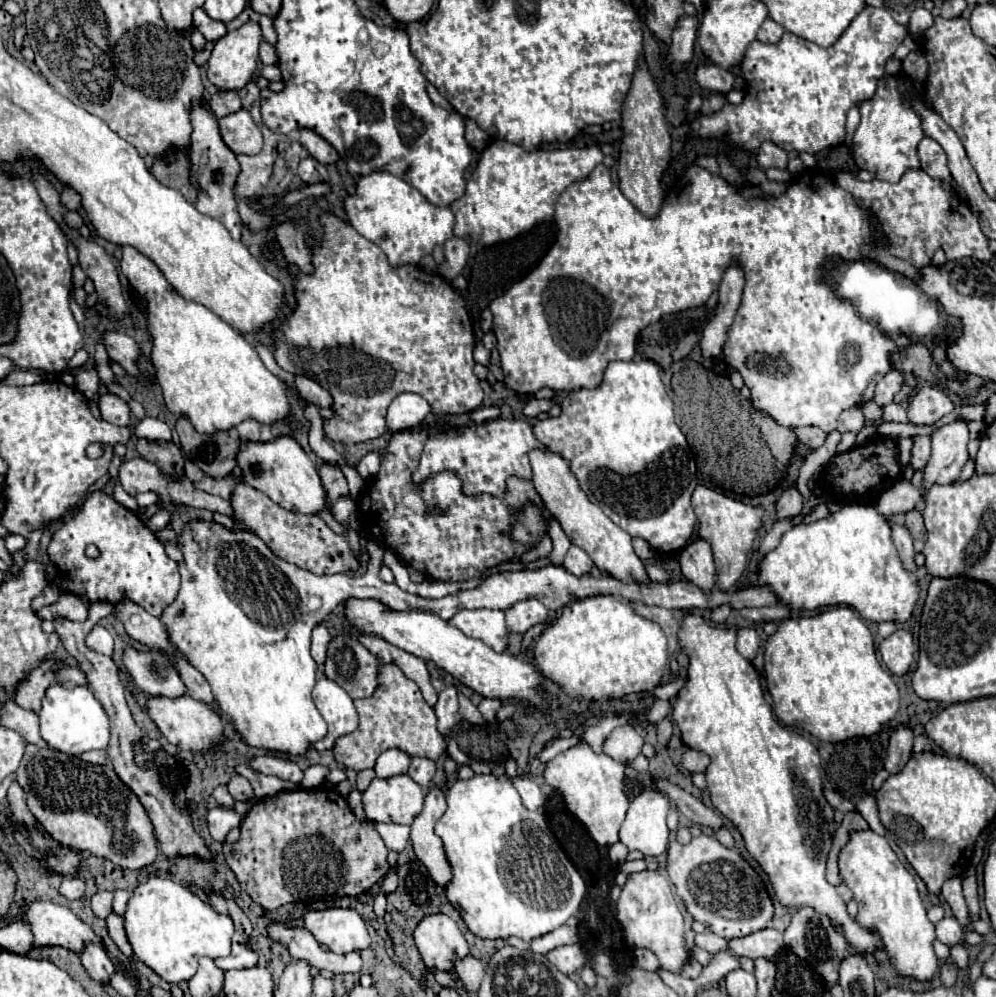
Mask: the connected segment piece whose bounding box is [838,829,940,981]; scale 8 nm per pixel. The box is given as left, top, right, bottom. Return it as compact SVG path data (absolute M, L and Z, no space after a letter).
M870 829L854 833L854 839L850 839L850 843L846 843L846 847L840 851L838 865L844 883L852 889L858 903L856 921L866 929L878 931L896 973L916 981L932 981L940 969L932 947L936 939L934 923L930 923L926 917L914 877L890 849L888 841Z

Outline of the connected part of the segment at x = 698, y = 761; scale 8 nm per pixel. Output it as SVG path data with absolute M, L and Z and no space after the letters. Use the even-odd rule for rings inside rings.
M686 749L682 755L682 767L688 769L690 773L704 773L706 767L710 763L710 757L702 751L694 751L694 749Z

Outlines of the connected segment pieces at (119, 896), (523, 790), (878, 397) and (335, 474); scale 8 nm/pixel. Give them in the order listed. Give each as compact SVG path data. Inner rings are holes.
M122 889L114 891L114 913L122 915L122 913L126 911L128 899L130 899L130 893L128 893L128 891L122 891Z
M516 777L516 779L514 779L514 787L518 787L518 793L520 793L520 797L522 797L522 803L524 803L530 811L536 811L538 807L544 805L544 795L540 793L540 787L538 787L532 779Z
M892 369L890 373L886 373L886 375L878 381L876 391L874 391L874 399L872 399L872 401L878 403L880 407L892 403L892 397L894 397L896 391L902 387L902 383L904 383L904 375L902 375L902 371Z
M322 465L320 467L320 479L322 479L322 487L326 491L328 501L336 501L342 495L348 495L348 483L342 475L342 471L334 465Z

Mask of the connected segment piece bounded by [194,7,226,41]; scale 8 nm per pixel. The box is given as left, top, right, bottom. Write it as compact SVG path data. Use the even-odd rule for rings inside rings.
M194 9L194 27L208 39L208 41L218 41L222 35L226 35L226 25L220 21L214 21L206 15L204 9Z

